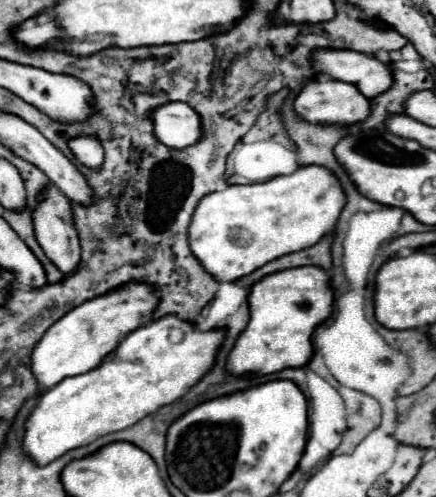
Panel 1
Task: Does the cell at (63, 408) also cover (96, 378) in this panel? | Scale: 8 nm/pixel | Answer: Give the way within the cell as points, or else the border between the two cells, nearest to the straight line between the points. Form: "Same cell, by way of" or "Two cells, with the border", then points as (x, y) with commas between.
Same cell, by way of (78, 404)

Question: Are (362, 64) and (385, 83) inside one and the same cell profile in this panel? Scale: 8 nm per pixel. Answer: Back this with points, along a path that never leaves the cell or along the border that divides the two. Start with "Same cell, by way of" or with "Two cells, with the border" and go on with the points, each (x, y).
Same cell, by way of (381, 73)

